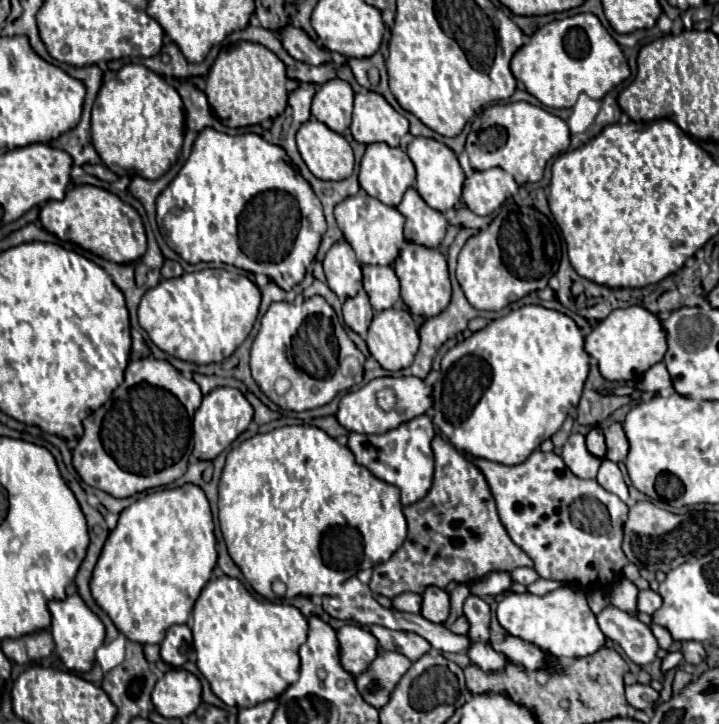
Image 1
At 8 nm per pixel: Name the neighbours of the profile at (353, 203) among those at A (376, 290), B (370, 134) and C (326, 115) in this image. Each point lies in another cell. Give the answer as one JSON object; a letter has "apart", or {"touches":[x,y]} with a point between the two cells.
{"A":{"touches":[376,264]},"B":"apart","C":"apart"}

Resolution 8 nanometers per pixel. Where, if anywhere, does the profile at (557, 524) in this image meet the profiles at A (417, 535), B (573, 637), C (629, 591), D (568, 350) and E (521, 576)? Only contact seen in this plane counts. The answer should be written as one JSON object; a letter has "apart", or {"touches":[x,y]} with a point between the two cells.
{"A":{"touches":[498,512]},"B":{"touches":[579,586]},"C":{"touches":[612,585]},"D":{"touches":[501,463]},"E":{"touches":[536,571]}}

